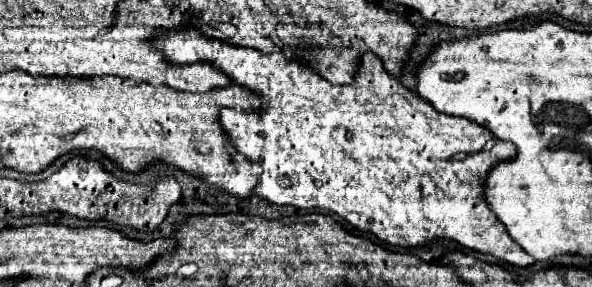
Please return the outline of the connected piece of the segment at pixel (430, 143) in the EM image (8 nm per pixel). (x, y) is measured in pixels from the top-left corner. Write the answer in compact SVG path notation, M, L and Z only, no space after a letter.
M184 29L184 31L170 31L170 33L164 33L160 35L156 41L156 47L162 51L162 55L176 63L176 65L186 65L186 63L196 63L196 61L208 61L212 63L212 67L224 71L234 83L238 85L244 85L252 91L256 91L258 95L262 93L262 97L268 99L268 107L260 109L260 111L252 111L248 115L244 113L236 113L232 109L222 109L220 113L220 123L224 127L224 131L228 133L230 141L236 145L238 153L246 155L250 161L254 163L260 163L262 165L262 175L260 175L260 183L256 185L256 193L270 201L270 203L276 203L276 205L292 205L296 209L328 209L332 213L336 213L338 217L346 219L352 227L356 227L358 231L364 231L364 233L372 233L376 235L378 239L382 239L384 243L392 245L392 247L406 247L406 249L414 249L414 247L428 247L432 241L454 241L466 249L472 249L472 251L478 251L478 253L484 253L484 255L494 255L496 259L500 261L506 261L508 265L514 265L514 267L528 267L528 265L534 265L536 259L532 259L526 251L522 251L522 247L508 235L506 227L500 223L500 219L496 219L494 211L488 207L486 199L484 199L484 183L486 183L486 177L488 177L488 171L498 165L500 161L508 161L508 159L514 159L516 157L516 147L508 141L500 141L492 135L492 131L480 127L478 123L474 121L468 121L464 117L450 117L450 115L444 115L440 111L436 111L426 99L420 99L420 95L416 95L414 91L406 89L398 79L390 77L380 61L378 55L374 53L368 53L368 55L362 55L362 67L354 79L352 85L332 85L328 83L326 79L322 79L320 75L316 75L308 65L302 67L302 63L294 61L294 59L286 59L282 53L272 53L272 55L264 55L260 51L254 51L254 49L244 49L244 47L234 47L230 43L222 43L218 39L208 39L204 35L200 35L200 31L196 29Z

